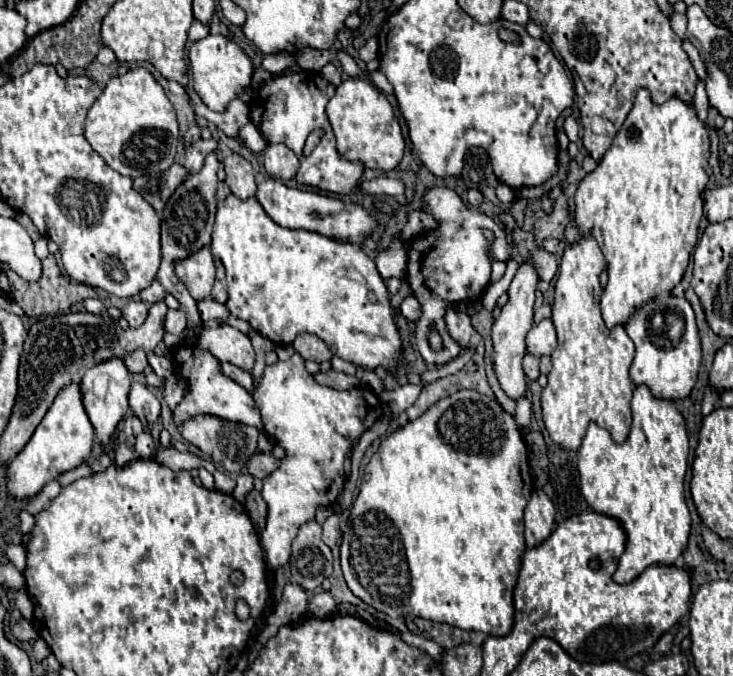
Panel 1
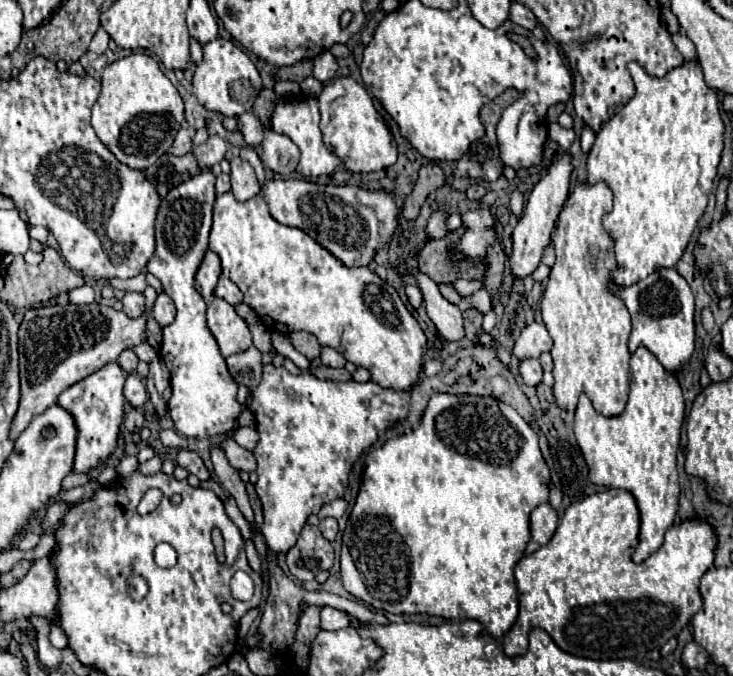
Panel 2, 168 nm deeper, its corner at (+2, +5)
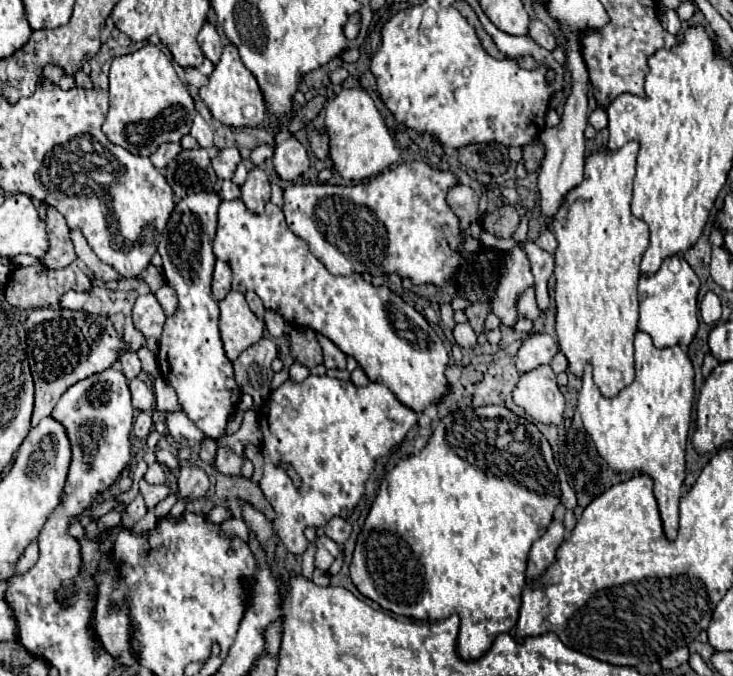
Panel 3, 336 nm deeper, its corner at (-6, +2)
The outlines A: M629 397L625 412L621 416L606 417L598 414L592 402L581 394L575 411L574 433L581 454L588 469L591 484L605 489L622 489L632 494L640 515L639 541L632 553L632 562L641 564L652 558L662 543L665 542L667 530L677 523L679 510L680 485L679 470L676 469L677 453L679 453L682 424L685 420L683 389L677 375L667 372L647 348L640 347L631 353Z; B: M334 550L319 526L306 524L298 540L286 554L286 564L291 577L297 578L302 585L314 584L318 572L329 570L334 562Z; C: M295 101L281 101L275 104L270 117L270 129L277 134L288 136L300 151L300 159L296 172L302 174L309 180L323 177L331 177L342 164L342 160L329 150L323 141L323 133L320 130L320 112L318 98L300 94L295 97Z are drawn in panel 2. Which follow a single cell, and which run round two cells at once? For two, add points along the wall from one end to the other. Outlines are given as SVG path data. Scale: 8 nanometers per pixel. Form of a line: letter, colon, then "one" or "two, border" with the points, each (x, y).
A: one
B: one
C: one

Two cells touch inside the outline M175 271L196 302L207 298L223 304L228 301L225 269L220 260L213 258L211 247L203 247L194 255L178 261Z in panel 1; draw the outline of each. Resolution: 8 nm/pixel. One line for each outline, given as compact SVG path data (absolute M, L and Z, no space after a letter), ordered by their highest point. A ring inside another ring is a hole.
M206 246L194 255L175 264L175 271L196 302L211 298L217 267L211 247Z
M216 260L215 267L217 267L215 282L211 292L211 299L218 301L218 303L225 304L228 301L228 284L225 277L225 269L220 260Z

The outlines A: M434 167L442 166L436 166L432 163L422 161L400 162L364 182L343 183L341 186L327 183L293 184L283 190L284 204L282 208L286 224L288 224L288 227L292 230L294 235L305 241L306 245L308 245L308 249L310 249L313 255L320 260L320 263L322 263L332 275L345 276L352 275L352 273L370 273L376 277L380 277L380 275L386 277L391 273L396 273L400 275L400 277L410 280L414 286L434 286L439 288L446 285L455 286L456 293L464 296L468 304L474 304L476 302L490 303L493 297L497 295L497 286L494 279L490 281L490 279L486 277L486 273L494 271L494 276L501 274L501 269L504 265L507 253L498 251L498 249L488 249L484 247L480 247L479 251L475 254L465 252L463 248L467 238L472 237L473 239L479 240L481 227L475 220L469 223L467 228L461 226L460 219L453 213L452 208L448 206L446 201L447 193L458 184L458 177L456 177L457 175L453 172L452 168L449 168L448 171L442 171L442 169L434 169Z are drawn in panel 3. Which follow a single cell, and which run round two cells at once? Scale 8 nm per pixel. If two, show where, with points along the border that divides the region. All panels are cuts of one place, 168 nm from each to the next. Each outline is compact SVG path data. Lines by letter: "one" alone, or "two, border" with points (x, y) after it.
A: one

